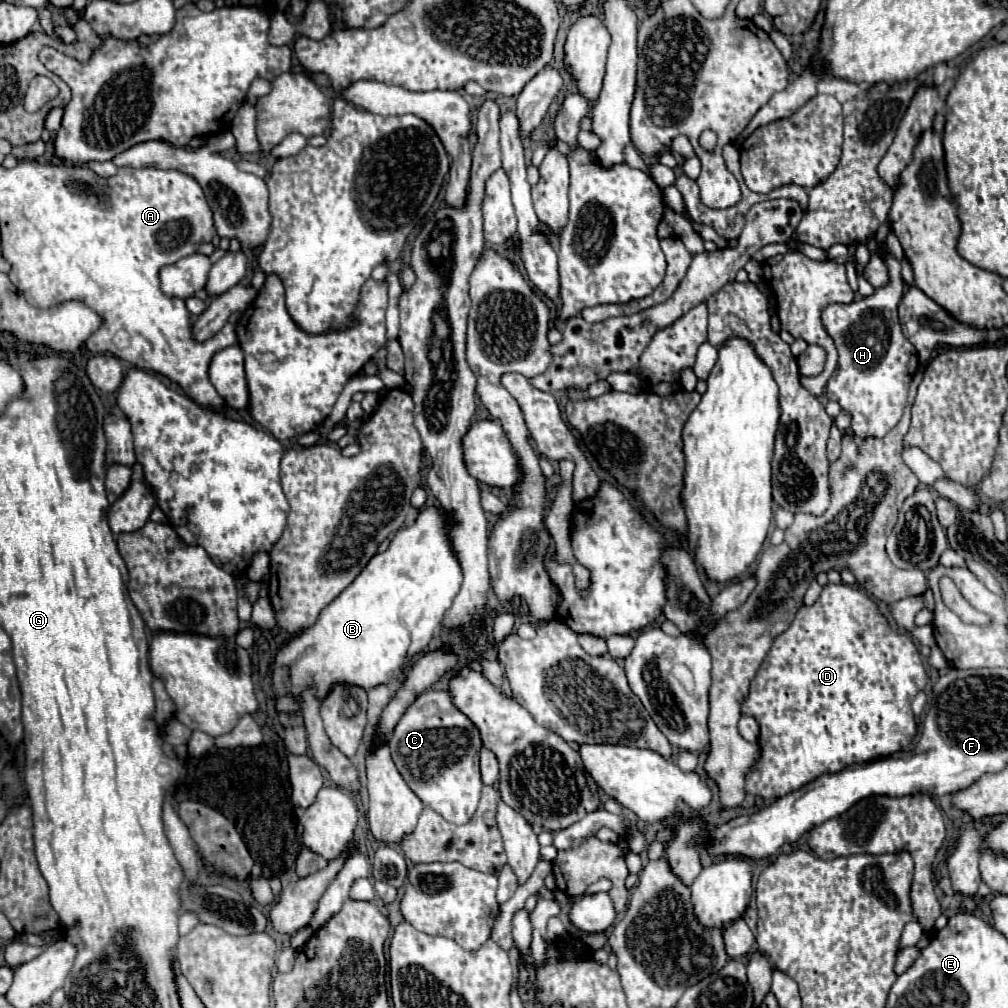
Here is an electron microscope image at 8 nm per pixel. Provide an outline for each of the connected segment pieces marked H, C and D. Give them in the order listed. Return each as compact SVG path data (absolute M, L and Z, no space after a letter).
M878 245L878 247L882 247L886 253L890 283L882 289L876 289L874 295L870 295L870 297L864 297L850 305L828 305L822 311L822 325L824 325L826 333L834 339L834 345L838 349L838 367L828 381L826 397L828 397L828 401L840 403L842 411L846 411L852 417L850 429L860 439L884 437L890 429L894 429L894 425L902 419L902 413L906 407L906 397L908 397L908 385L920 365L914 345L904 337L900 323L898 323L898 305L904 297L904 281L900 277L900 263L886 251L884 245Z
M448 691L420 693L406 709L390 737L392 759L408 787L426 807L456 825L470 821L478 807L482 791L478 769L480 747L482 741L478 729L452 705Z
M828 583L822 589L818 601L810 607L802 605L796 611L788 629L772 641L772 647L770 647L766 659L762 661L756 677L750 681L750 693L748 693L746 701L742 703L742 715L754 717L760 725L760 737L758 737L760 757L750 767L750 773L746 773L746 793L754 795L754 797L760 797L760 799L778 799L778 797L788 795L790 791L800 789L802 785L814 781L816 777L820 777L824 773L836 773L836 771L842 771L842 769L846 769L848 765L854 765L854 763L866 763L866 761L874 761L874 759L880 759L880 757L888 757L888 755L898 753L898 751L906 751L910 747L910 743L914 741L914 735L916 735L916 719L914 719L910 703L922 689L926 689L926 683L928 683L928 675L926 675L926 669L922 665L922 659L920 659L920 653L918 653L916 645L912 643L910 635L894 631L888 625L888 619L878 611L876 599L866 595L860 589L852 587L852 585Z

